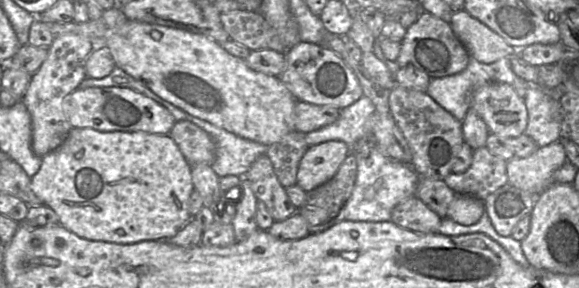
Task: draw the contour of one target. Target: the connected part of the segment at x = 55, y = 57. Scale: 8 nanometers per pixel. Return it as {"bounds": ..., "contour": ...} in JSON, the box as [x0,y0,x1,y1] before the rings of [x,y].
{"bounds":[21,34,96,157],"contour":[[[76,34],[55,36],[41,67],[32,75],[28,88],[21,98],[31,116],[33,152],[40,157],[58,148],[70,133],[72,126],[63,110],[64,98],[78,89],[87,77],[86,61],[96,42]]]}

